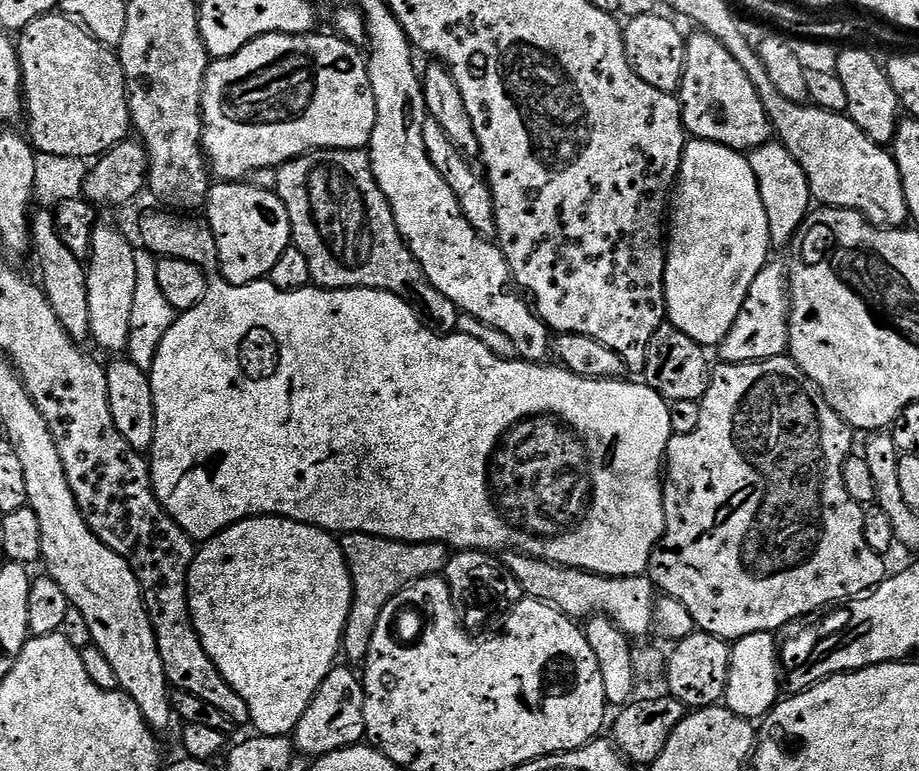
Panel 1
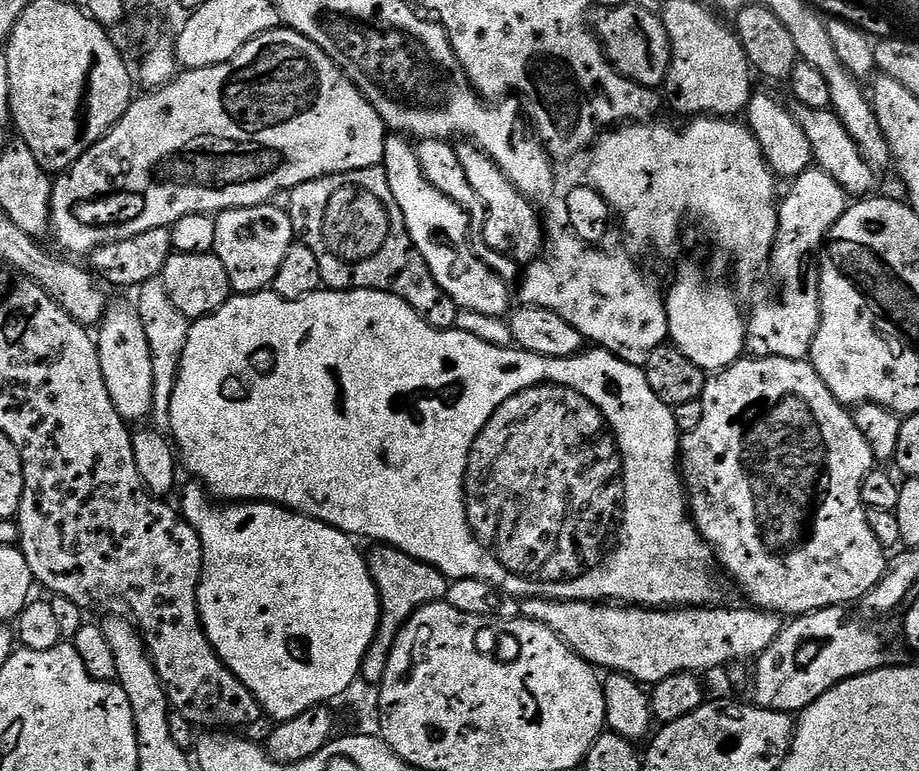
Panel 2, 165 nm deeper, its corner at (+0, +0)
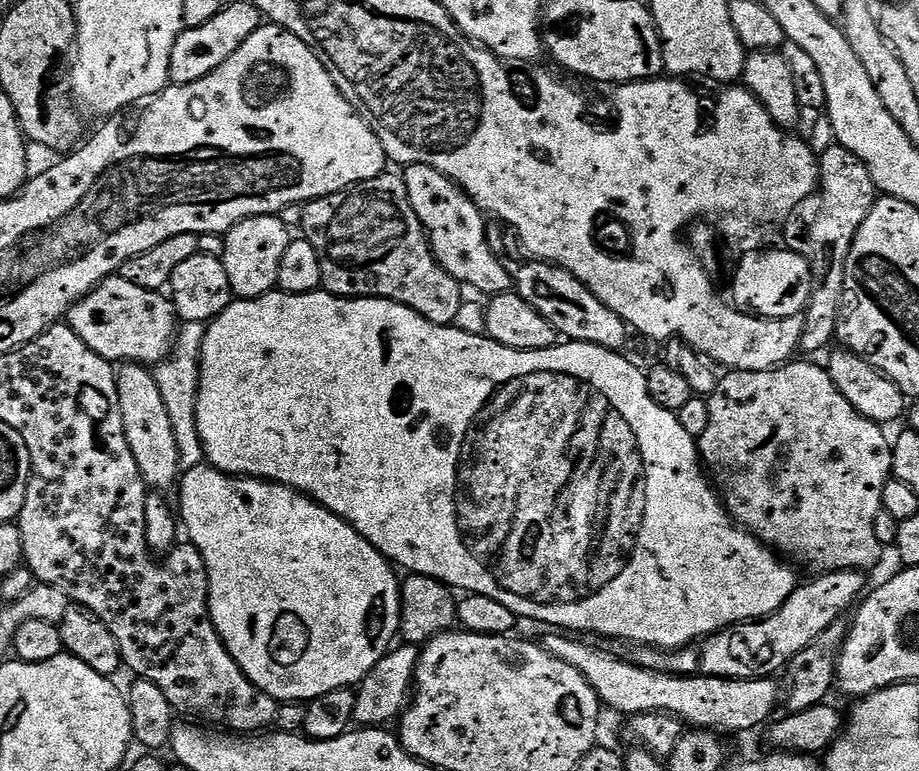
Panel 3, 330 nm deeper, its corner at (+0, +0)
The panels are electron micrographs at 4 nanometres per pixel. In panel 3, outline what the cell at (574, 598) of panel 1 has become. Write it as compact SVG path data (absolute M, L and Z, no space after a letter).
M855 568L817 575L812 578L816 580L810 581L809 584L801 583L797 586L790 594L790 598L786 598L783 606L776 612L765 616L763 620L753 620L747 624L733 624L731 628L726 628L714 636L707 637L699 647L689 646L675 650L661 650L640 646L633 651L636 653L630 656L631 663L655 672L671 672L678 676L691 676L699 673L701 676L727 676L730 680L759 680L771 677L776 674L772 672L778 671L779 668L781 671L789 660L794 659L802 650L806 650L806 646L810 646L816 641L818 634L822 634L832 623L841 619L845 615L844 611L848 607L851 609L865 595L864 576L863 571Z

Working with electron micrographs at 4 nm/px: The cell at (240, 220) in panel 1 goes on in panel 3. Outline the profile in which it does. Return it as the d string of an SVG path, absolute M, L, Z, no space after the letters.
M279 215L251 216L223 233L222 259L230 277L233 297L254 300L277 287L278 266L282 266L282 254L286 254L289 239L290 229L280 221Z

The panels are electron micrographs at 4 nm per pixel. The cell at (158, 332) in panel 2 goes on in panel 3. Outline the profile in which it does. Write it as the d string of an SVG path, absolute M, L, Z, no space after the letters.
M183 321L179 325L172 350L162 363L155 365L154 375L162 402L166 402L166 414L170 414L170 426L174 426L174 440L178 442L181 469L197 468L205 463L204 443L198 432L198 394L200 393L200 359L206 327L198 322Z

